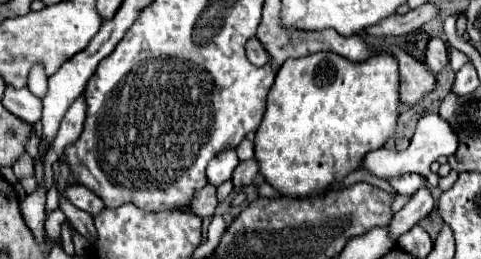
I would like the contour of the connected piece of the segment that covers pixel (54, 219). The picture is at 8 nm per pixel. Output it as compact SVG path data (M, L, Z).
M55 208L53 212L49 212L47 220L45 220L45 232L47 232L47 236L59 238L63 222L65 222L65 216L63 216L63 212L59 212L59 208Z

